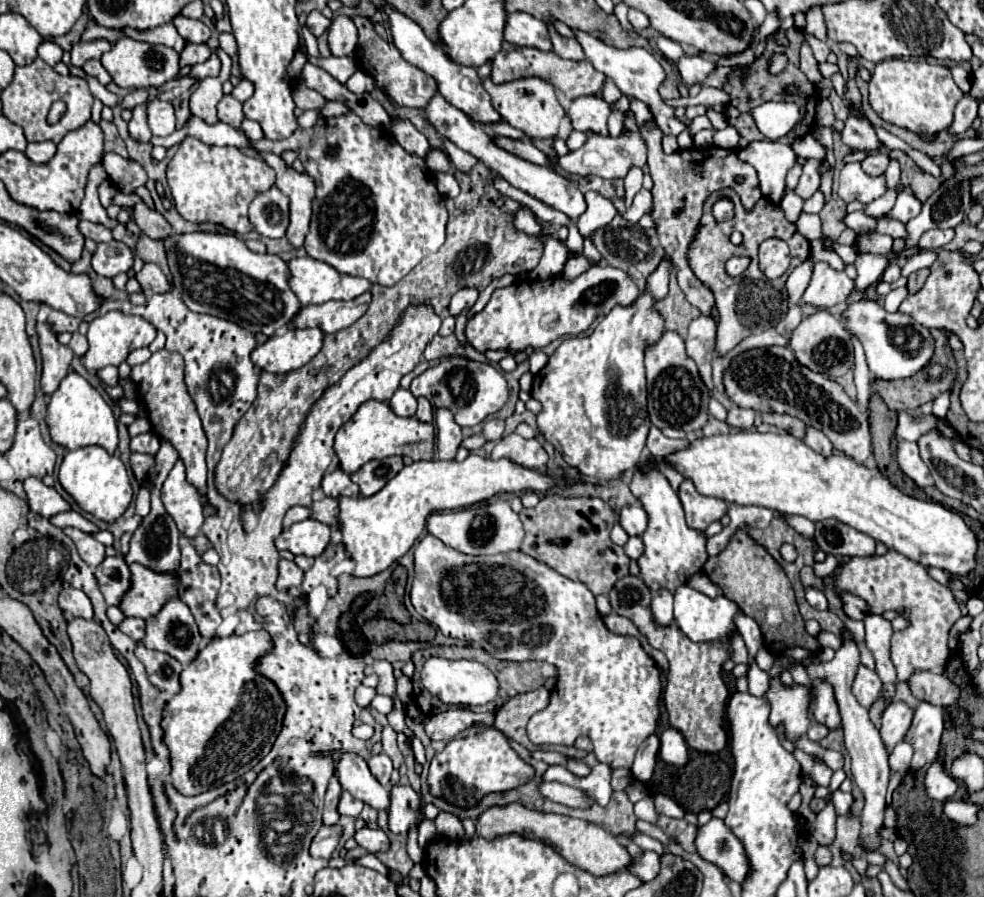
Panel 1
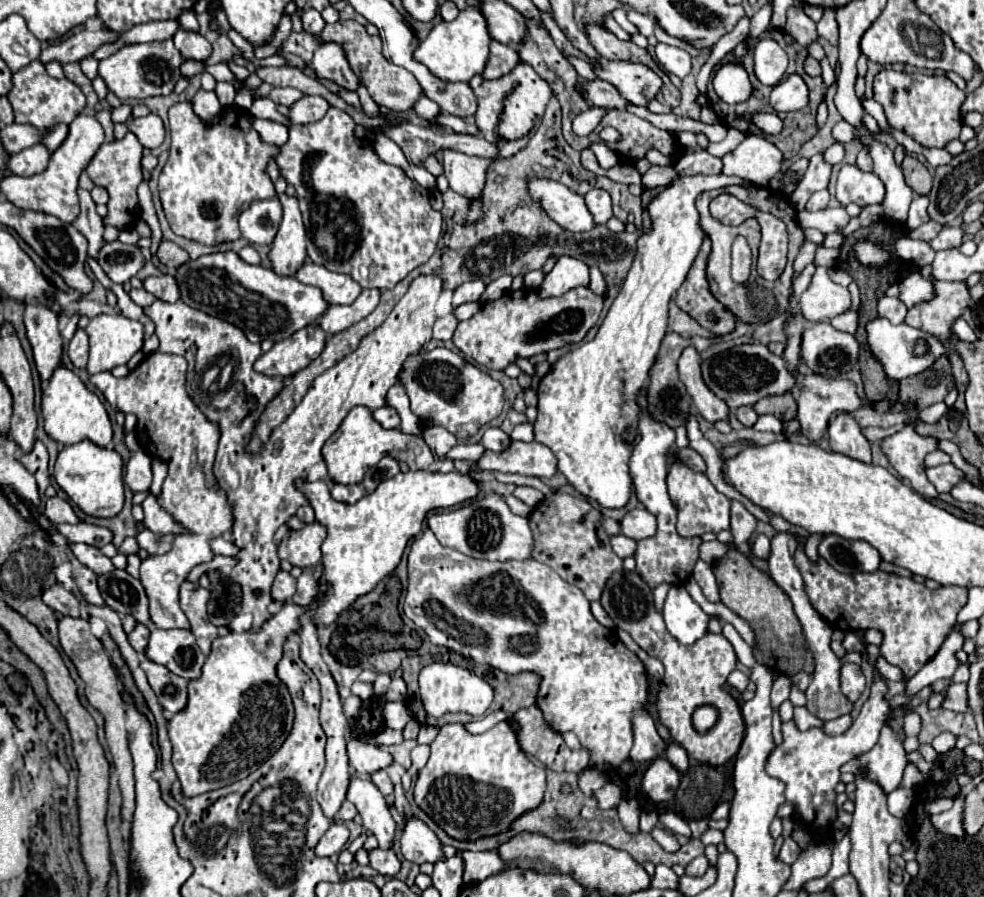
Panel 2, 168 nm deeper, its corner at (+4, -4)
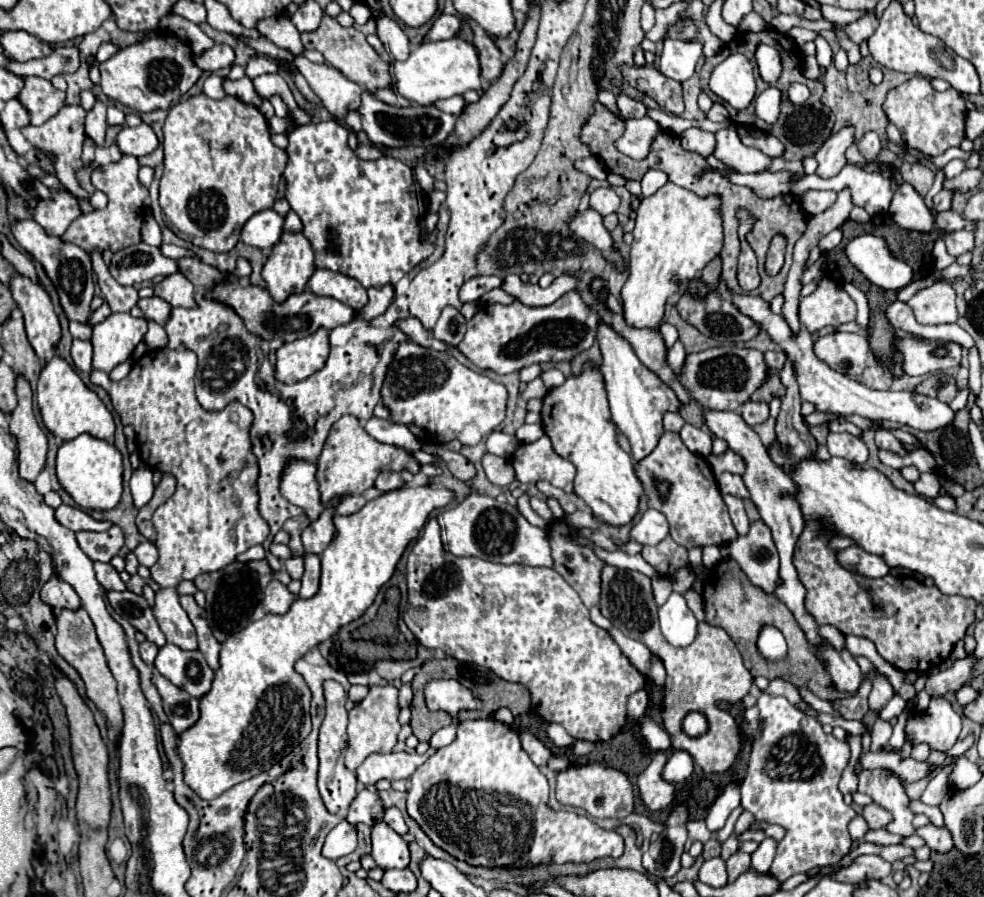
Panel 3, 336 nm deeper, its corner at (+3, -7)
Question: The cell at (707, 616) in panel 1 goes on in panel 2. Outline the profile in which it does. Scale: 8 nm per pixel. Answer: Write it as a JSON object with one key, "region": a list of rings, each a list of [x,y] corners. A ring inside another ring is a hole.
{"region":[[[670,587],[662,615],[668,631],[684,645],[692,645],[708,633],[710,615],[702,611],[684,587]]]}

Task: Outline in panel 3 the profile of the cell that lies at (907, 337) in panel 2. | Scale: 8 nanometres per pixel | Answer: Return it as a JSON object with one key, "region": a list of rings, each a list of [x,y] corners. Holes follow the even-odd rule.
{"region":[[[917,338],[897,340],[903,354],[903,370],[909,376],[955,368],[961,362],[961,346],[955,342],[925,342]]]}

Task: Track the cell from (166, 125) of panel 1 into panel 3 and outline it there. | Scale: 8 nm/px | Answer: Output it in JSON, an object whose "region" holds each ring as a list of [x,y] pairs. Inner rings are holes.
{"region":[[[139,124],[135,128],[123,126],[123,130],[115,138],[115,144],[121,150],[121,154],[131,154],[135,158],[151,154],[159,146],[157,136],[147,124]]]}

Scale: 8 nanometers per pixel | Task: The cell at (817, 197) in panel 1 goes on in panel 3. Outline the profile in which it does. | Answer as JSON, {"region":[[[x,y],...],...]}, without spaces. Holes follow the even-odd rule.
{"region":[[[809,190],[801,196],[801,204],[803,204],[805,212],[809,212],[809,214],[825,212],[827,208],[831,208],[831,204],[835,204],[835,200],[837,200],[837,192],[833,192],[833,190],[827,190],[827,192]]]}

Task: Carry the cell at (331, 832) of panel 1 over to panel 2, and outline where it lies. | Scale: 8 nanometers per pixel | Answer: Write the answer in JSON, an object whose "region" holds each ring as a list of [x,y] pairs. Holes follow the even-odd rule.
{"region":[[[332,823],[330,829],[322,835],[322,839],[316,845],[318,857],[330,857],[330,855],[342,851],[344,845],[346,845],[346,841],[348,841],[348,835],[350,833],[348,833],[348,829],[344,825]]]}

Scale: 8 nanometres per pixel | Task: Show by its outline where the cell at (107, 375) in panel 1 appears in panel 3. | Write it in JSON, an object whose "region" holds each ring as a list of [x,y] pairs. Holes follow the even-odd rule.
{"region":[[[161,348],[161,350],[149,350],[139,360],[135,360],[131,372],[119,382],[111,382],[103,370],[91,372],[91,382],[103,386],[109,392],[113,408],[121,416],[121,422],[131,424],[135,428],[141,460],[147,462],[149,468],[169,472],[177,478],[175,494],[153,514],[153,526],[157,530],[155,546],[159,550],[159,560],[151,568],[151,578],[161,586],[153,606],[153,614],[159,622],[159,628],[167,636],[169,644],[175,644],[183,650],[197,650],[197,636],[189,616],[179,604],[179,594],[175,592],[175,586],[181,580],[193,580],[203,572],[225,568],[227,564],[235,562],[235,558],[241,552],[245,552],[251,546],[263,544],[265,538],[269,536],[269,524],[259,514],[259,494],[255,488],[259,468],[255,454],[251,452],[251,438],[249,438],[253,412],[239,402],[231,402],[227,404],[227,408],[219,412],[203,410],[193,392],[195,370],[197,370],[195,352]]]}

